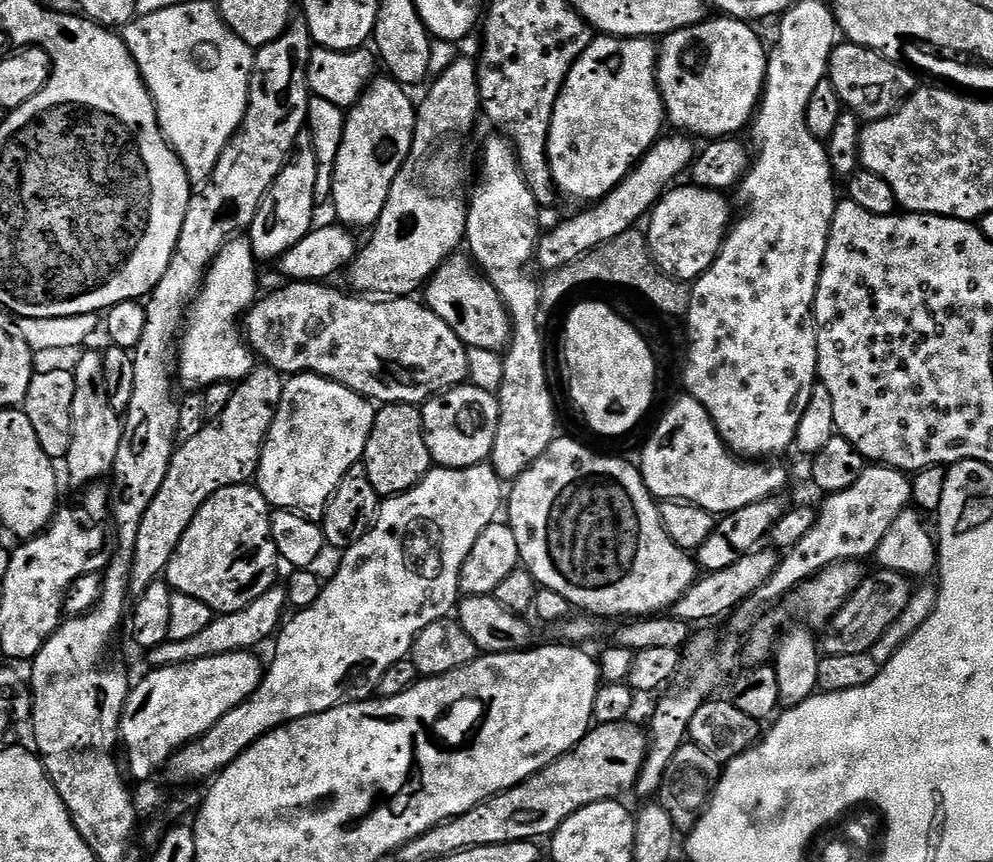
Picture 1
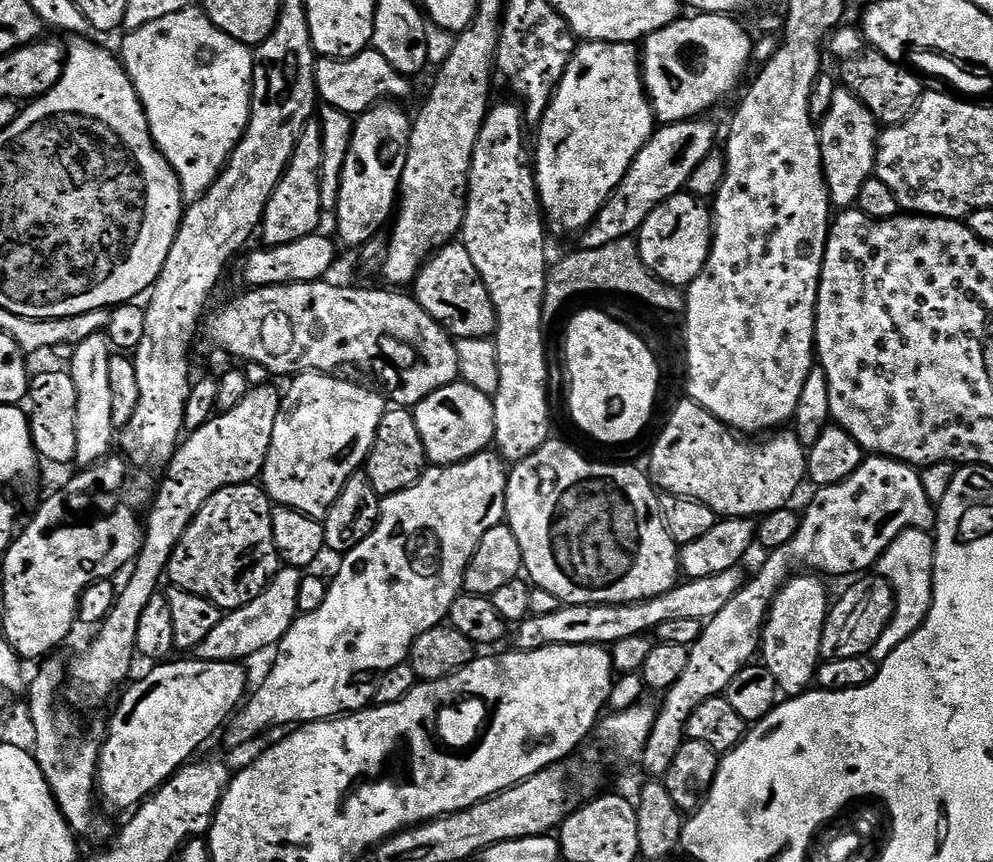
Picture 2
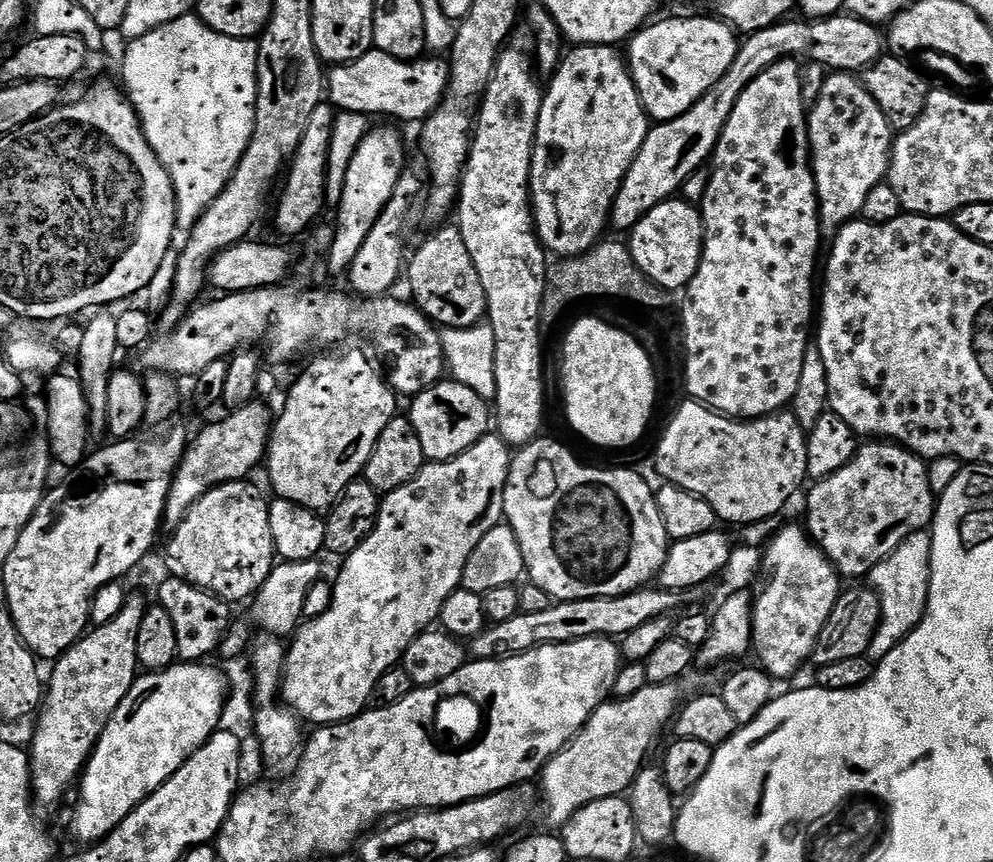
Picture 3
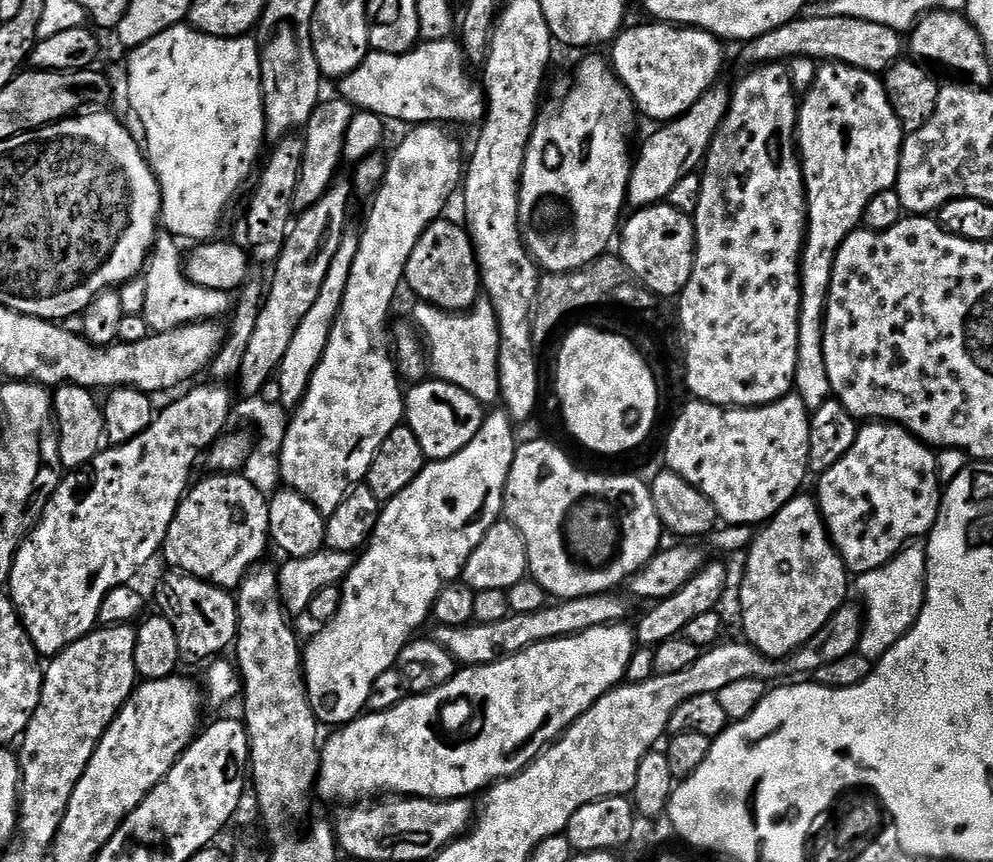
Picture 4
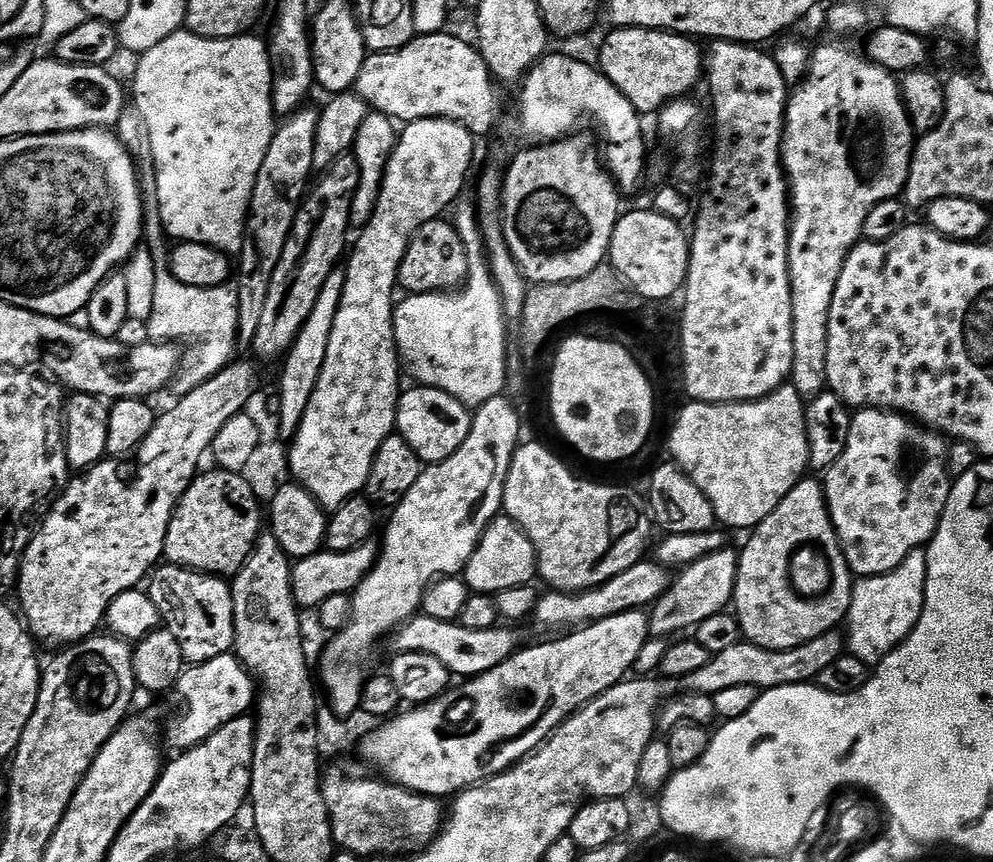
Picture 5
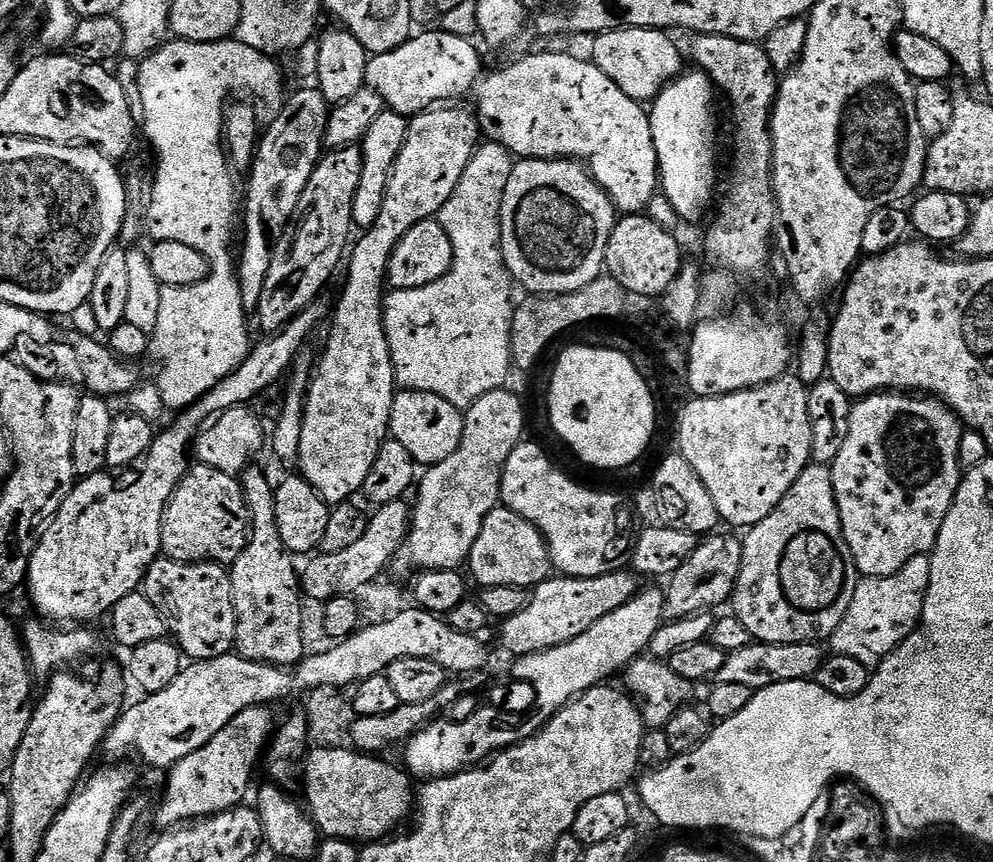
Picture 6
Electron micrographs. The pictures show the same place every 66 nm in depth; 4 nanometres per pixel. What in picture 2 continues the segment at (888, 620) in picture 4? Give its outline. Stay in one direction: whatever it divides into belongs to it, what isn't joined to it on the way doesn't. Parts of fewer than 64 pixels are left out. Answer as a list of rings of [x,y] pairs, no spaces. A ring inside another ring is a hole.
[[[908,528],[890,542],[890,546],[880,555],[874,569],[875,575],[888,580],[896,595],[896,609],[892,621],[886,626],[882,638],[872,647],[870,653],[873,660],[883,662],[910,634],[914,634],[924,624],[932,605],[932,575],[934,574],[934,558],[936,557],[936,541],[925,529]]]

